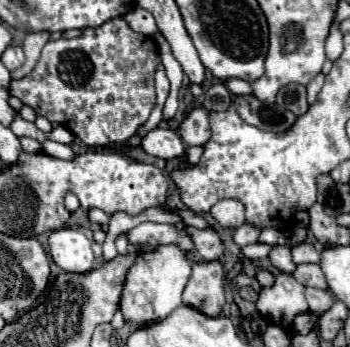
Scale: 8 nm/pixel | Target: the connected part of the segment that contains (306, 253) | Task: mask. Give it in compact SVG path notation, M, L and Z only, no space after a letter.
M300 244L296 248L292 248L292 260L294 264L306 264L306 262L320 262L320 252L316 250L314 244Z

